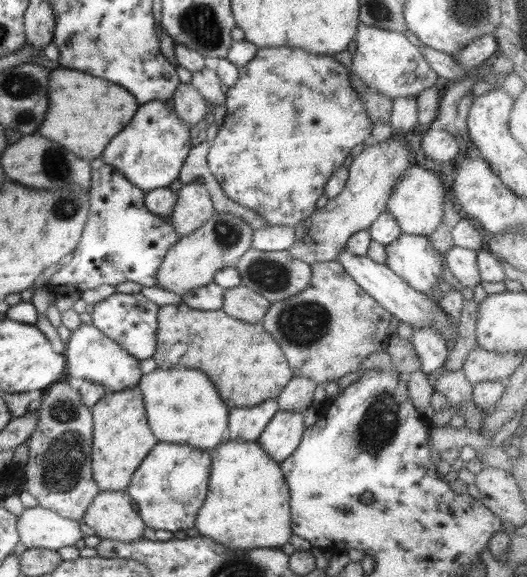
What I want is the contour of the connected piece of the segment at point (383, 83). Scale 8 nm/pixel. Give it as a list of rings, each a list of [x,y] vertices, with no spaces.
[[[360,23],[354,40],[357,49],[352,54],[351,76],[355,74],[363,80],[365,87],[375,90],[390,102],[399,98],[416,98],[420,92],[436,85],[438,74],[429,66],[419,47],[413,45],[404,34]]]

